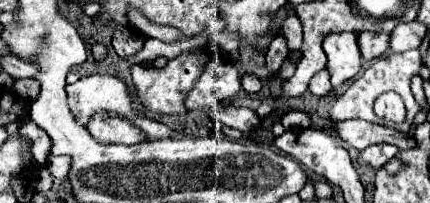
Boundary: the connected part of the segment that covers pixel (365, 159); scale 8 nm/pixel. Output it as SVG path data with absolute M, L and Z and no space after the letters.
M380 143L380 145L372 145L372 147L366 147L362 153L360 153L360 163L362 165L372 165L374 169L386 165L390 159L394 159L398 155L398 147L392 147L388 143Z

